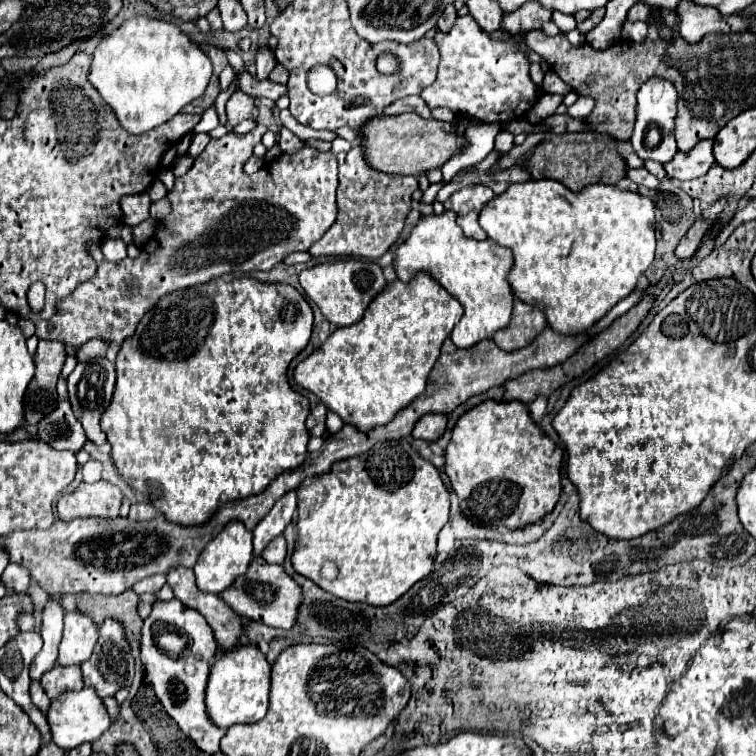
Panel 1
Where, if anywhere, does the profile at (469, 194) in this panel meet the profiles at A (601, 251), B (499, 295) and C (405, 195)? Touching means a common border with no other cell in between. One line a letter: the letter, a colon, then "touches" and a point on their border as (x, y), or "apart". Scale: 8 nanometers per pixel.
A: touches (478, 218)
B: touches (462, 228)
C: apart

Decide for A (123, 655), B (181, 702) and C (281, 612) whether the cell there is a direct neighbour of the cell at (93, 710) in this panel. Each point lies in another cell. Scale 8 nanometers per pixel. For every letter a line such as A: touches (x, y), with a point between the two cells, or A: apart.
A: touches (94, 689)
B: apart
C: apart

